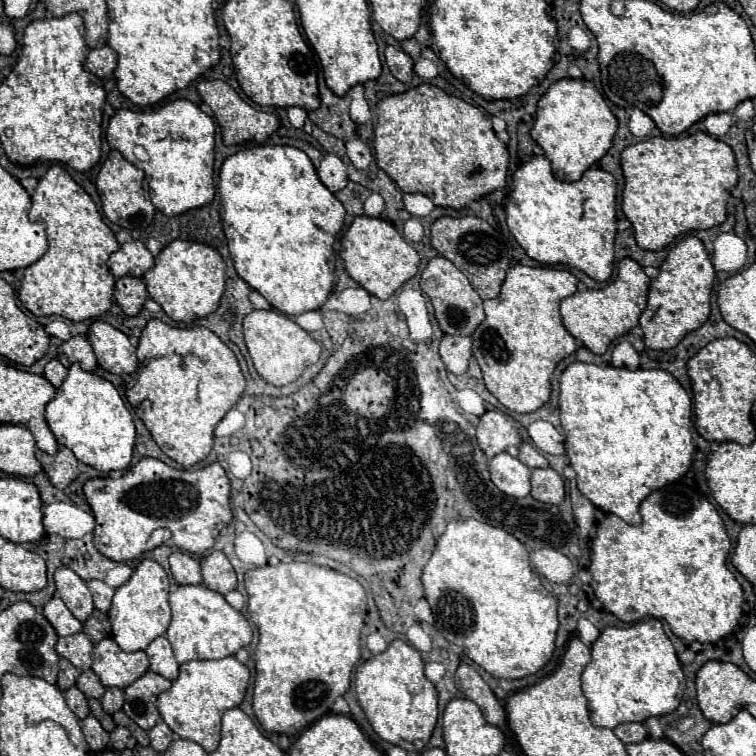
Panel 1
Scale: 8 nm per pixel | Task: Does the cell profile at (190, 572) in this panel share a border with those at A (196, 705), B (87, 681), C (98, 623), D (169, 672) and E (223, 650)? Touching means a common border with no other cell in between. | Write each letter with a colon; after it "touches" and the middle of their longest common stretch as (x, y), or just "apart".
A: apart
B: apart
C: apart
D: apart
E: touches (188, 584)

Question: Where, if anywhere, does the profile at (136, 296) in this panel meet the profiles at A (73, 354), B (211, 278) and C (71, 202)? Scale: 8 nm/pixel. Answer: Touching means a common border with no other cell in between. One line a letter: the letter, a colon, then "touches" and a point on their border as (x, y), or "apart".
A: apart
B: touches (145, 286)
C: touches (113, 290)

